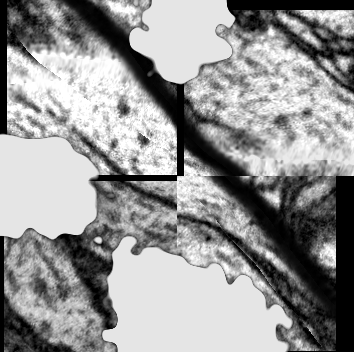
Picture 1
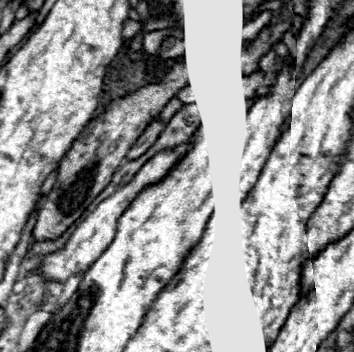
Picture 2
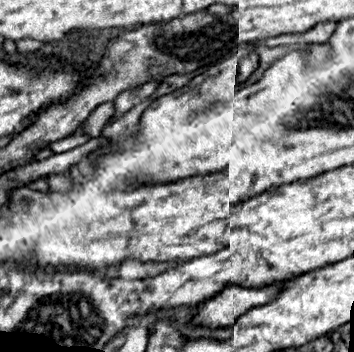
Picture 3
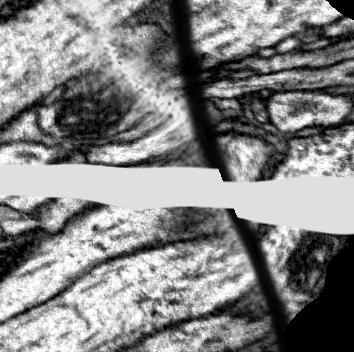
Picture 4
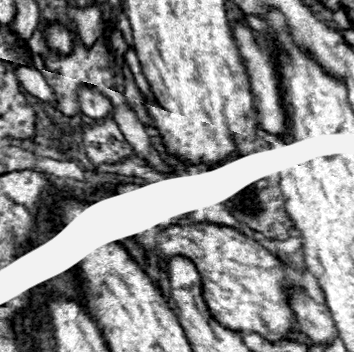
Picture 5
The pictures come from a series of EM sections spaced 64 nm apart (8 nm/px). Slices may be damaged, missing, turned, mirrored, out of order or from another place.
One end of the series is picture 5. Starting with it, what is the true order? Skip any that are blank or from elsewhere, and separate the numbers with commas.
5, 4, 3, 2, 1

